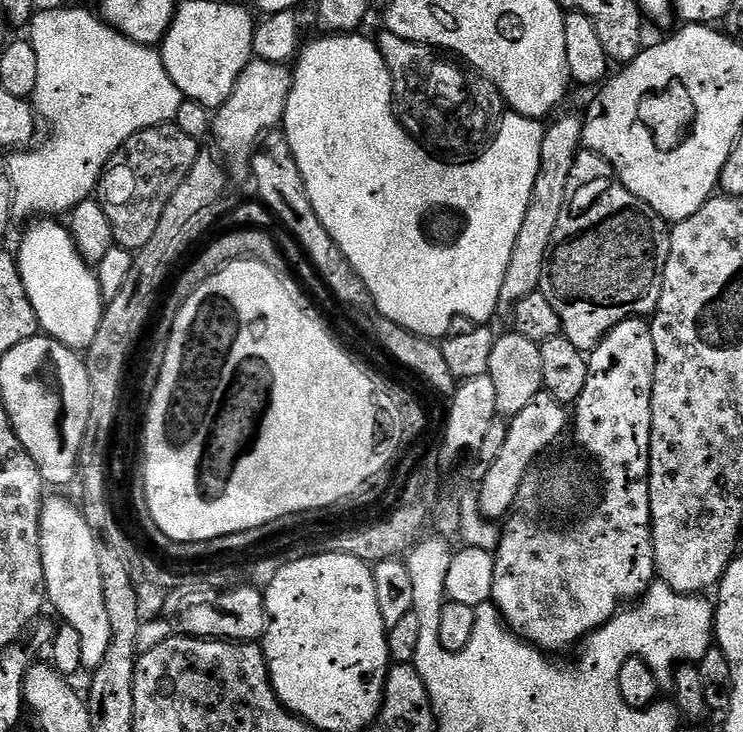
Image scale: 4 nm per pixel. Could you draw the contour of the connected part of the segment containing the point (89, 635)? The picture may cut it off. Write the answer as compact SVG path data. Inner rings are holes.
M49 495L44 501L44 505L40 507L40 545L42 546L42 566L44 567L44 591L46 600L49 605L56 607L56 612L61 617L63 623L74 626L74 630L79 634L82 645L82 669L94 670L98 666L102 666L102 658L106 658L106 649L110 646L110 614L106 614L106 598L102 590L102 570L98 567L98 544L96 543L96 535L90 530L90 526L86 522L83 511L79 507L76 508L64 496Z

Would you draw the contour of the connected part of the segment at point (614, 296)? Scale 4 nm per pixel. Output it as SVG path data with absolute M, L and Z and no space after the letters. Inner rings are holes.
M582 150L576 156L570 182L566 186L566 206L558 226L554 226L552 247L544 261L540 291L554 306L560 319L560 331L578 350L590 354L604 341L604 335L618 322L648 318L655 313L662 298L662 282L670 254L669 221L663 220L646 202L639 200L617 178L612 167L597 152Z

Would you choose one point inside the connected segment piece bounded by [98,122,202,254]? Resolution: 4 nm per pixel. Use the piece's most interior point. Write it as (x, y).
(141, 177)

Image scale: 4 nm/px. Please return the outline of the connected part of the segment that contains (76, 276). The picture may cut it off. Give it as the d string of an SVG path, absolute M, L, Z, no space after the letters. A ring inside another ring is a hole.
M40 218L33 224L36 225L20 240L18 263L22 282L26 286L26 294L30 298L30 306L34 306L39 331L62 342L67 348L86 350L94 342L94 334L98 334L98 326L102 322L106 307L105 298L100 293L96 281L96 273L78 254L72 241L72 234L63 223L52 218Z

